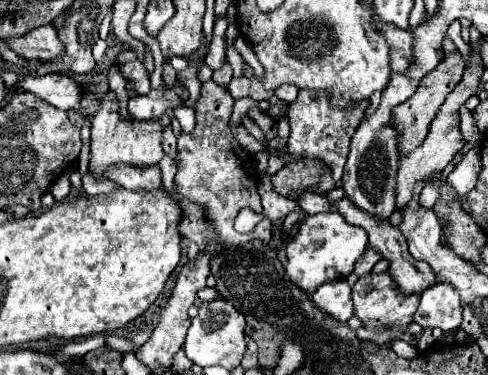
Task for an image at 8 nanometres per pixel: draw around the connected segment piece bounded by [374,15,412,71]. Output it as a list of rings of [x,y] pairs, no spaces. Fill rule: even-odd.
[[[374,15],[374,21],[376,21],[378,29],[384,33],[386,43],[390,45],[392,71],[404,71],[404,67],[408,67],[408,63],[412,63],[412,35],[410,35],[410,31],[382,23],[376,15]]]

